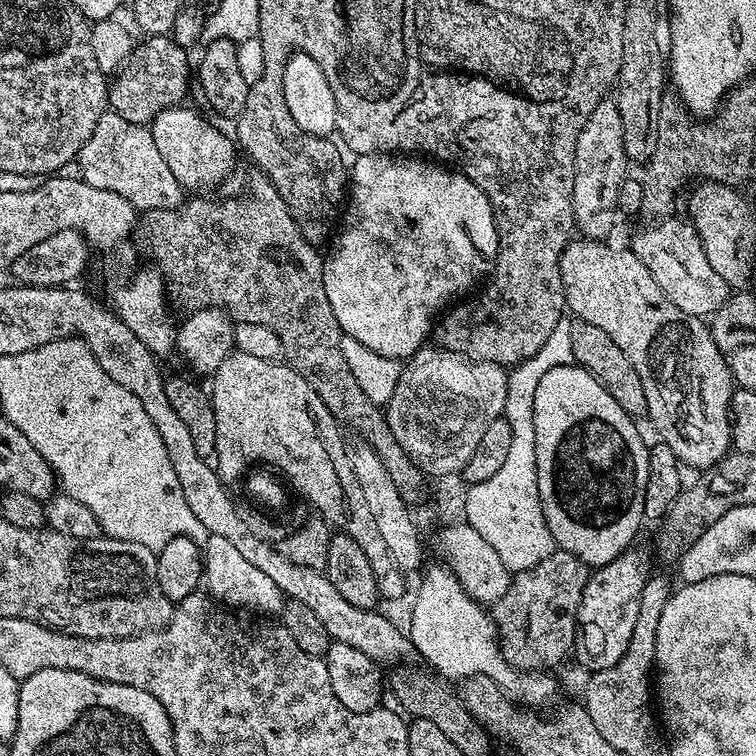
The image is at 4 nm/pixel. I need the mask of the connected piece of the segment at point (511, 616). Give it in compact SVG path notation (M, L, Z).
M563 550L550 553L538 566L513 575L510 590L502 594L497 604L491 605L490 615L496 624L496 634L506 662L521 674L544 674L556 668L573 651L576 643L576 615L582 602L590 569L574 554Z

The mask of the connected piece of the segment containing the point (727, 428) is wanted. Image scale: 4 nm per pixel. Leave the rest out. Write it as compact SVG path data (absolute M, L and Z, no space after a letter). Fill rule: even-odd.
M573 238L568 241L567 246L562 250L562 258L560 259L560 269L562 270L562 282L570 282L570 292L564 292L564 302L567 311L571 313L575 319L591 322L594 326L602 326L602 330L606 330L606 334L610 334L616 345L622 349L622 354L626 354L626 358L630 358L630 362L634 362L634 370L638 370L638 378L642 378L642 390L646 390L646 402L648 403L647 419L652 420L652 424L656 427L659 439L666 446L670 446L670 450L674 450L674 454L679 458L681 465L685 469L696 468L695 470L707 470L716 467L725 456L729 455L732 448L732 422L730 419L730 409L732 407L732 393L734 391L734 381L732 379L732 369L729 361L720 353L720 344L712 337L713 329L707 328L705 321L698 316L691 316L682 310L678 310L678 306L674 306L674 302L670 302L670 298L666 298L666 294L662 290L662 286L658 286L658 282L654 280L654 274L650 274L650 270L646 270L646 266L634 255L627 247L611 248L611 243L602 240L589 240L587 238Z

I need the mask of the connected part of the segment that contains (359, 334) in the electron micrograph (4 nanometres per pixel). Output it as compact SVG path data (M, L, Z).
M377 154L375 156L356 156L353 161L353 164L352 161L350 164L350 195L347 197L346 211L342 216L342 227L339 229L340 237L338 237L338 232L335 237L336 245L326 252L324 261L326 298L330 298L330 307L334 309L334 318L338 318L340 331L345 336L353 336L358 342L362 342L363 346L369 347L370 350L374 350L377 354L384 355L388 359L404 362L415 357L416 353L425 347L427 340L424 339L430 336L433 331L434 321L445 311L446 306L451 305L457 299L455 296L459 292L466 291L467 288L474 287L483 276L485 279L491 273L496 263L496 256L500 253L500 232L496 228L496 213L493 212L492 203L486 198L486 194L482 194L482 190L478 186L474 186L474 182L470 182L470 178L466 178L463 172L453 170L448 166L441 166L431 159L401 158L396 154Z

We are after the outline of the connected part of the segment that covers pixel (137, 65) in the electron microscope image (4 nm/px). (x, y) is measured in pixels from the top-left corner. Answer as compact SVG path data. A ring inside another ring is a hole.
M171 35L150 36L132 49L132 57L115 73L108 89L108 103L126 122L145 126L162 110L177 107L188 92L189 49L179 45Z

